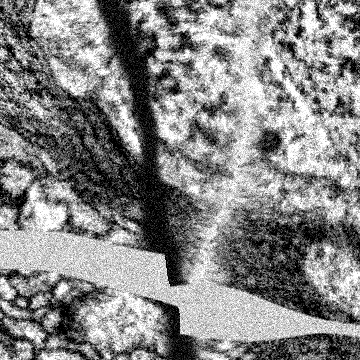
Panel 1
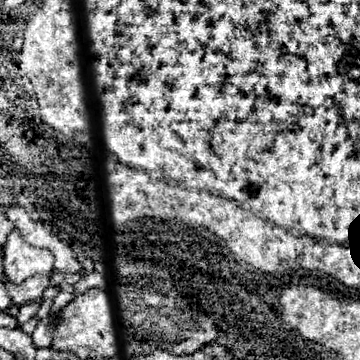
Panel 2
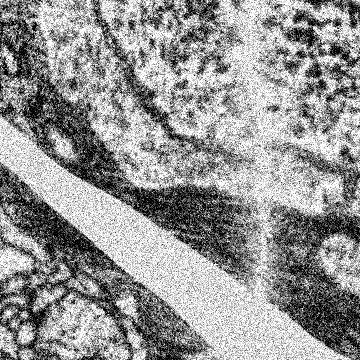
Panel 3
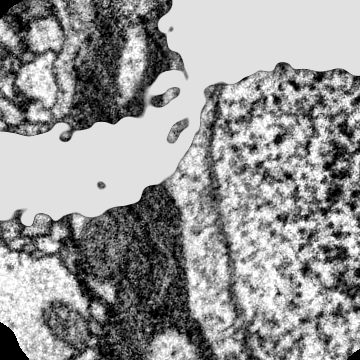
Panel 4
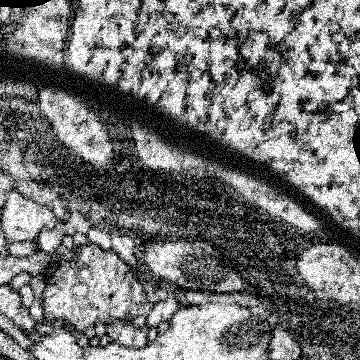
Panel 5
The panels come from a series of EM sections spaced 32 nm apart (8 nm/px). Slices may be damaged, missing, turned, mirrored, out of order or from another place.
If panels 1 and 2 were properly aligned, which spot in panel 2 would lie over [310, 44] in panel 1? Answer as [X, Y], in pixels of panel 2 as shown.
[293, 89]

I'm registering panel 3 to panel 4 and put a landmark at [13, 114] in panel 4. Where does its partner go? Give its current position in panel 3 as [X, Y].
[19, 300]

